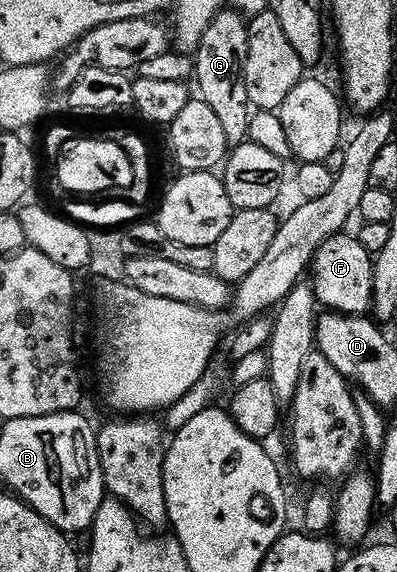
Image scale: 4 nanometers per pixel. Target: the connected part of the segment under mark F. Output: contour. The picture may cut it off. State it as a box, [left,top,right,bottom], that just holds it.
[309,232,373,315]

